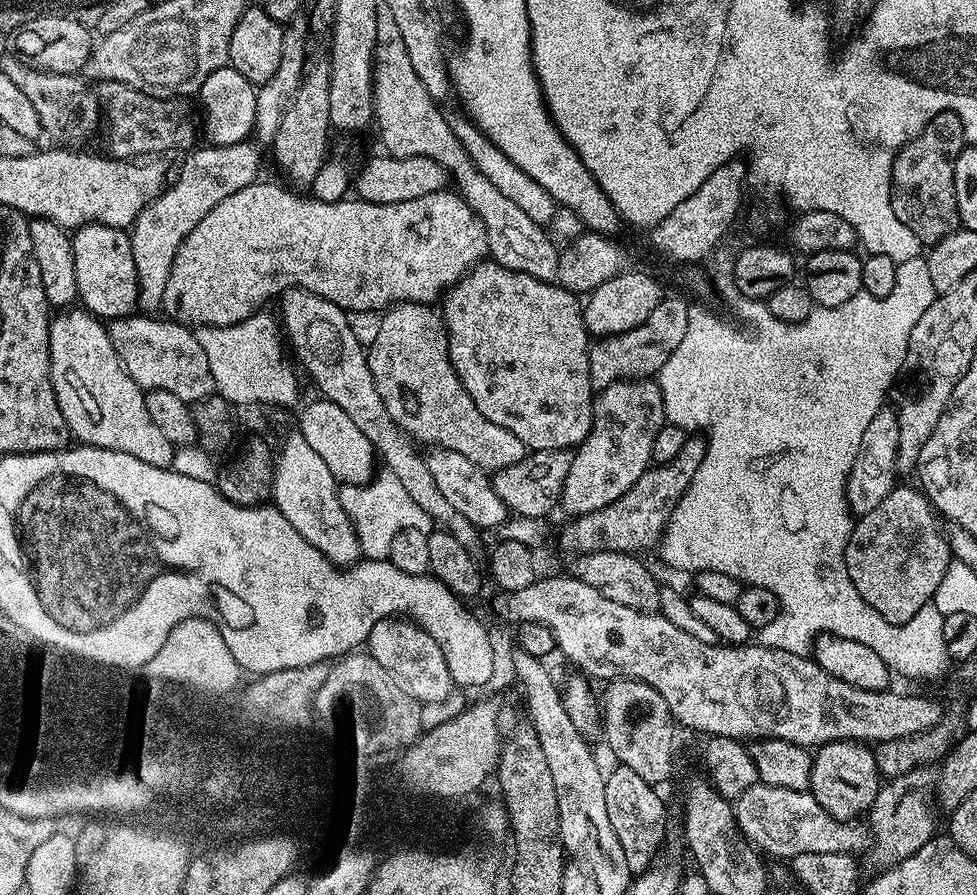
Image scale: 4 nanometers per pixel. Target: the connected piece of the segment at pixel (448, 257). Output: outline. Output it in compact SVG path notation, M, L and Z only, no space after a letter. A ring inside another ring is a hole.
M257 182L246 186L242 190L238 190L238 194L230 194L230 198L226 198L226 202L218 202L218 206L214 206L214 210L210 210L210 214L206 214L206 218L202 218L202 222L198 222L198 226L194 226L194 230L185 238L184 244L178 250L178 254L174 258L174 266L169 272L169 281L165 288L163 311L177 324L185 326L212 325L214 327L226 327L236 324L240 320L246 319L252 313L255 313L261 307L259 306L260 300L266 299L267 296L273 296L273 298L279 297L284 289L293 286L310 290L314 294L318 294L322 298L334 302L339 308L351 310L353 313L355 313L354 311L368 312L371 308L384 310L393 302L431 305L433 303L432 300L439 301L445 290L451 288L453 284L457 284L467 274L468 269L481 263L489 255L488 235L486 234L486 226L482 222L482 218L478 218L476 211L462 199L459 191L456 190L441 190L434 194L422 194L422 198L414 198L406 202L394 202L393 204L375 204L369 200L361 200L359 198L345 198L335 200L334 202L322 202L311 195L308 196L294 196L292 193L279 188L276 184ZM423 220L425 228L424 268L416 269L412 268L411 262L408 261L408 248L404 243L411 238L412 231Z

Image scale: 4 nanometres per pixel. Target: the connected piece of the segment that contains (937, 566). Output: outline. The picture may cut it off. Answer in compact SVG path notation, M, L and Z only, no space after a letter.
M893 487L892 492L874 510L859 517L853 523L852 533L848 536L844 561L850 574L850 582L854 582L854 590L862 594L862 598L881 616L892 624L905 624L922 610L922 606L933 603L933 596L945 577L947 568L954 561L952 548L948 544L947 535L940 533L938 512L931 501L919 487Z

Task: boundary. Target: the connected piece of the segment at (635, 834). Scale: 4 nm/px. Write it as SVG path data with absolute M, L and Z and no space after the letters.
M621 764L605 777L608 817L632 874L645 872L653 865L653 858L666 834L666 808L657 792L653 785Z

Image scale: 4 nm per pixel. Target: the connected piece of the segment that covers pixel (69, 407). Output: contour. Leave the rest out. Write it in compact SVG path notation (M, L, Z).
M76 310L53 315L48 325L52 385L69 433L81 445L114 450L155 468L171 469L174 445L150 420L144 394L114 354L107 327L87 310L72 311Z

